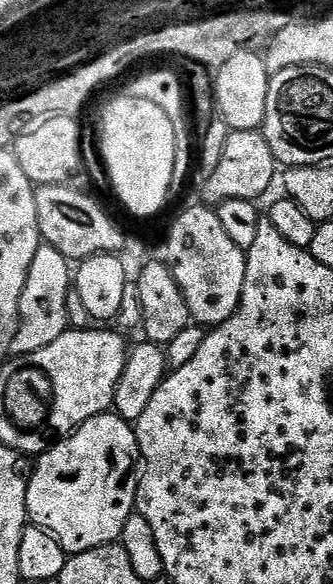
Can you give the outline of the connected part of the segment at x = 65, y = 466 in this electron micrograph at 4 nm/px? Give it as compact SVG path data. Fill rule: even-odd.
M115 412L87 420L74 434L60 439L36 459L27 488L27 518L59 540L66 555L114 545L123 524L135 513L139 467L137 431Z

